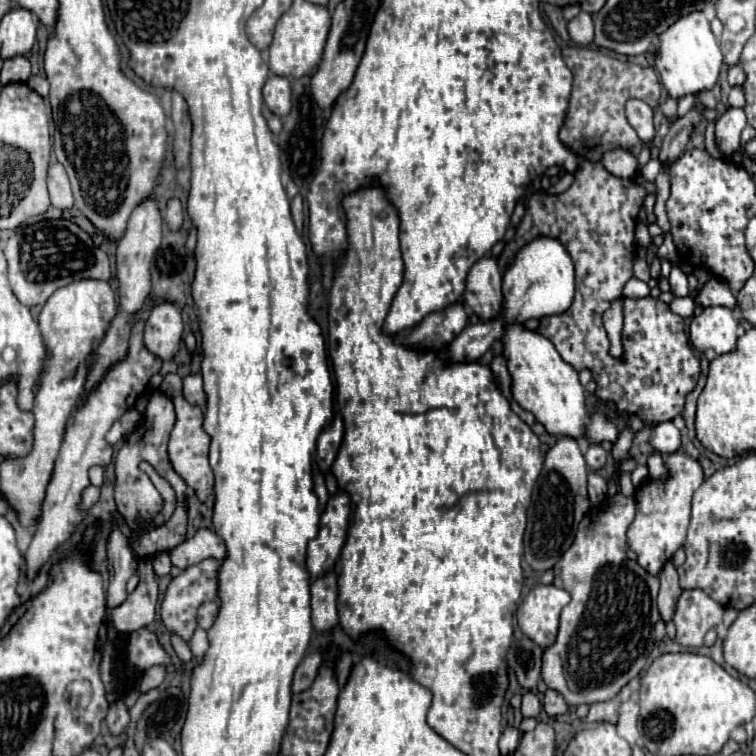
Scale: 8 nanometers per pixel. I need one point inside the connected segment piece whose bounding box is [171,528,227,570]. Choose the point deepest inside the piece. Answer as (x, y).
(205, 544)

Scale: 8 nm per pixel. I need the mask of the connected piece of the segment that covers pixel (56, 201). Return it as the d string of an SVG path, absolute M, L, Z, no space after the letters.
M55 162L55 164L49 168L47 184L49 184L51 206L61 208L61 210L65 210L65 208L71 208L71 206L73 206L73 194L71 194L69 178L67 178L67 172L65 172L63 164Z

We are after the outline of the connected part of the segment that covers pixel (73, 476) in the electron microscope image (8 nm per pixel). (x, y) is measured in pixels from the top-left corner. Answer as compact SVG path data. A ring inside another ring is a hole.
M141 320L135 322L135 326L131 330L131 344L129 344L127 360L115 364L109 370L107 378L93 390L93 394L89 394L87 402L77 408L77 412L73 414L73 420L69 420L69 424L67 424L65 440L61 444L59 456L55 460L55 468L53 468L53 474L51 474L51 480L47 486L47 496L43 500L43 510L41 510L41 518L37 524L37 532L35 532L33 542L25 554L29 578L37 576L39 568L51 558L55 548L59 544L63 544L69 538L69 534L75 530L75 526L83 520L83 512L79 512L79 496L81 496L83 488L87 488L87 484L89 484L87 470L95 464L105 468L111 462L113 450L105 442L105 434L109 432L113 422L123 412L127 412L129 408L135 406L137 396L145 392L147 380L161 370L161 364L163 364L161 358L151 354L143 344L143 322Z

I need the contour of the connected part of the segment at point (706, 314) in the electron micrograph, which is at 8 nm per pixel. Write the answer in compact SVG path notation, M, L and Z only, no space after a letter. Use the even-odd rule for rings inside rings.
M705 308L691 320L689 340L693 348L705 352L713 348L717 354L727 354L735 348L739 322L729 308Z

